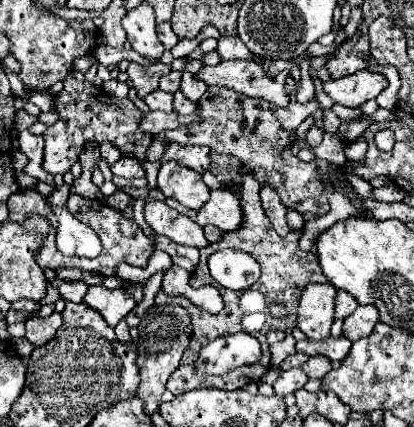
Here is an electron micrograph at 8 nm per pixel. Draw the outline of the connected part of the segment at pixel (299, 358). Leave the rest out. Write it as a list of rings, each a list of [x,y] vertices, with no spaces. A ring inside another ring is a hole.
[[[295,353],[295,355],[291,355],[291,357],[287,357],[279,367],[281,367],[281,371],[287,371],[287,369],[293,369],[293,367],[301,367],[305,361],[307,361],[309,357],[305,355],[305,353]]]

